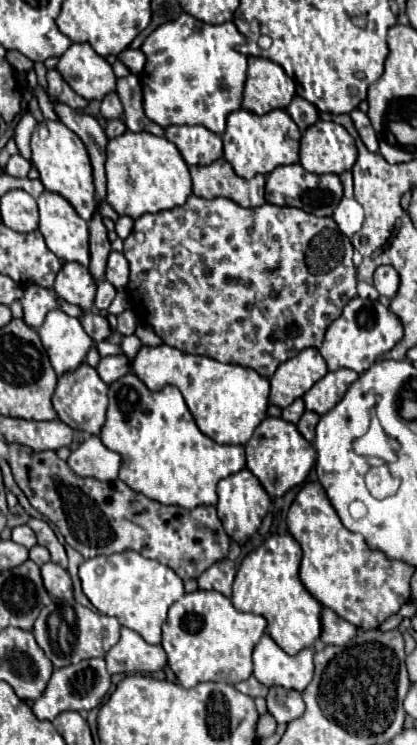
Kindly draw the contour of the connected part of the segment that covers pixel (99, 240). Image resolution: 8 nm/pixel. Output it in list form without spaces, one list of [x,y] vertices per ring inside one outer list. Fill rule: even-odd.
[[[95,212],[93,220],[89,222],[89,254],[91,254],[89,272],[91,272],[91,276],[95,280],[103,278],[109,252],[111,252],[111,246],[109,246],[107,230],[105,230],[105,226],[101,222],[101,214]]]

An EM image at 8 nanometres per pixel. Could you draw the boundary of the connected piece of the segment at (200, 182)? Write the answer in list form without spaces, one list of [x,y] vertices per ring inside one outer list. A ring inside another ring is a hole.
[[[219,158],[209,166],[191,166],[191,178],[193,194],[201,198],[229,198],[239,206],[251,206],[247,180],[237,176],[225,158]]]

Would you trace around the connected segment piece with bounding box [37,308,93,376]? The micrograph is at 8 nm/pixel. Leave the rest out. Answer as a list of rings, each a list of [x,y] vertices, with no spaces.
[[[61,308],[51,310],[37,332],[57,376],[75,370],[93,346],[93,340],[87,336],[81,322],[67,316]]]

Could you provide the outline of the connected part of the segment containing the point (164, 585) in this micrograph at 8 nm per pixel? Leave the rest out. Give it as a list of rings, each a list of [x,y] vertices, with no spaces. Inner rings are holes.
[[[133,550],[113,556],[95,556],[79,566],[79,578],[89,602],[105,616],[115,616],[125,628],[135,630],[145,642],[161,644],[161,624],[167,610],[183,594],[183,580],[159,560],[143,558]]]

